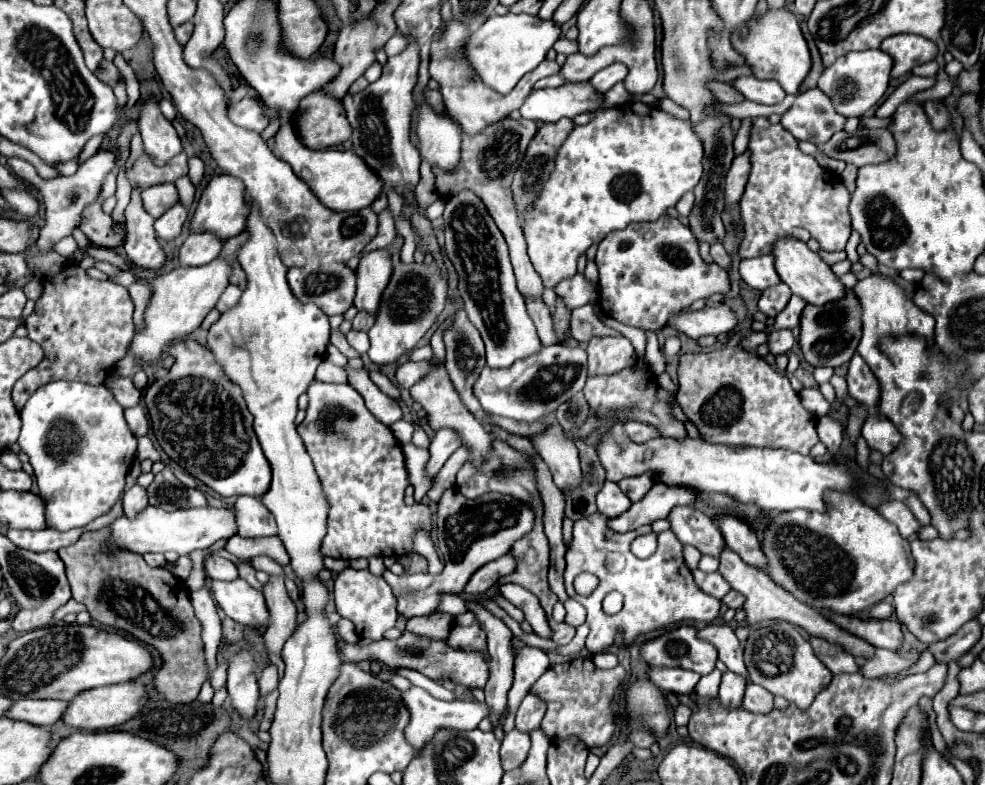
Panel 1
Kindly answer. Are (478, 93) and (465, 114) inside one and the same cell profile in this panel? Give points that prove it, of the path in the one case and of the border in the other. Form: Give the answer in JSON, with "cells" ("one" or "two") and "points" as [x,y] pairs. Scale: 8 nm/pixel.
{"cells":"one","points":[[473,104]]}

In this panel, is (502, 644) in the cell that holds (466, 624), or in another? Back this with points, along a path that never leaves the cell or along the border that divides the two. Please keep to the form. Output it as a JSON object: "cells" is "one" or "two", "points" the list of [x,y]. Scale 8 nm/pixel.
{"cells":"two","points":[[468,611],[472,611],[476,615],[482,630],[487,634],[487,651],[491,656],[491,661],[488,662]]}

